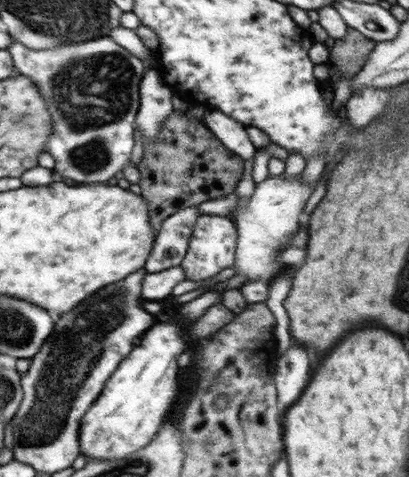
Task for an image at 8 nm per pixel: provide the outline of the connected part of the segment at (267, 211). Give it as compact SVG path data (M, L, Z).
M285 173L269 175L265 181L255 184L254 193L249 203L245 205L245 209L233 217L235 228L237 228L237 249L235 249L233 267L235 275L245 275L246 280L243 285L251 280L269 283L285 271L281 267L283 263L279 259L279 253L275 251L279 249L281 243L291 239L287 235L297 233L297 225L299 225L297 219L305 201L311 197L311 188L313 187L303 183L303 173L291 181L289 177L285 177Z

